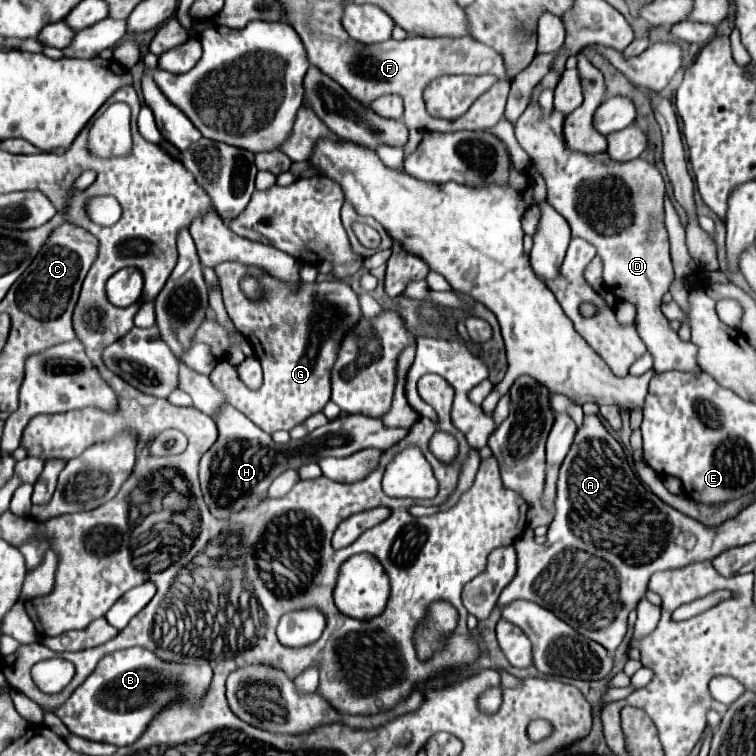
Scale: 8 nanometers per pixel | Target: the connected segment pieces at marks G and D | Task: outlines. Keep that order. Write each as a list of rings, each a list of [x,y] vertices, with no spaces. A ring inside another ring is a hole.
[[[223,262],[215,266],[215,274],[219,278],[219,286],[223,292],[223,302],[227,308],[229,318],[233,320],[235,328],[251,342],[255,356],[259,358],[263,366],[263,384],[259,390],[249,390],[239,380],[234,366],[227,360],[218,362],[209,378],[233,404],[239,412],[243,412],[251,422],[255,422],[263,432],[273,434],[277,430],[291,432],[295,426],[303,424],[309,416],[323,410],[323,406],[331,398],[331,368],[335,364],[335,358],[339,354],[341,342],[347,336],[347,330],[351,330],[361,320],[361,306],[359,298],[353,292],[353,288],[347,282],[341,280],[325,280],[325,282],[282,282],[263,270],[259,266],[245,266],[241,262]],[[243,276],[255,276],[263,289],[265,296],[261,300],[250,300],[239,288],[239,280]]]
[[[531,102],[515,122],[517,142],[529,154],[531,166],[537,168],[547,184],[547,204],[569,222],[573,238],[583,238],[597,248],[597,256],[603,264],[603,286],[609,288],[617,302],[631,302],[637,308],[637,332],[655,358],[655,372],[699,372],[695,360],[697,348],[691,346],[691,342],[679,340],[661,312],[661,298],[673,280],[665,224],[651,224],[651,218],[657,214],[663,216],[663,176],[657,166],[641,158],[613,162],[607,152],[583,154],[571,150],[565,142],[563,122],[563,112],[551,110],[551,114],[543,114],[539,102]]]

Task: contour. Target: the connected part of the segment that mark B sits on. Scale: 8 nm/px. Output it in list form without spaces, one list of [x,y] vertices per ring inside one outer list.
[[[127,648],[117,654],[105,656],[95,668],[95,672],[81,686],[77,686],[71,698],[63,702],[59,708],[53,708],[53,714],[57,714],[63,720],[63,724],[71,730],[71,734],[75,736],[81,736],[93,742],[107,742],[115,746],[131,746],[143,736],[143,732],[149,728],[153,718],[159,716],[169,704],[187,702],[199,708],[205,692],[209,690],[211,676],[213,676],[213,670],[207,662],[205,664],[185,664],[185,662],[159,658],[155,652],[147,648]]]

